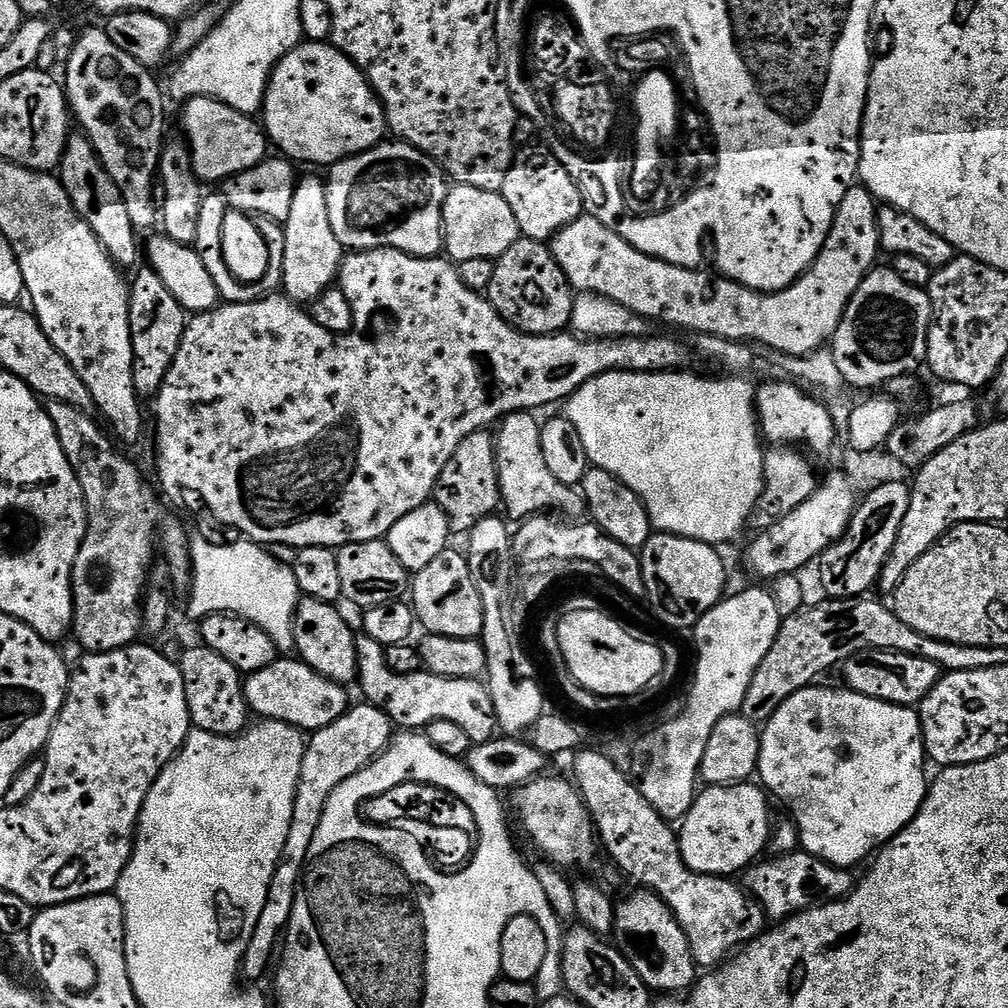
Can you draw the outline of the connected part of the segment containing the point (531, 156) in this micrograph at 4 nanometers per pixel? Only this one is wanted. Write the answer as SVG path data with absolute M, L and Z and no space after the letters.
M524 148L515 153L502 193L504 201L518 218L520 235L526 240L551 241L570 222L585 215L584 198L556 155L545 148Z

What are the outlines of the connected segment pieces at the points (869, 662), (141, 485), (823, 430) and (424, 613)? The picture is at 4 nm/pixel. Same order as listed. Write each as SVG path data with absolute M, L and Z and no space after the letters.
M879 650L859 652L858 655L850 657L844 661L842 671L845 680L843 683L851 691L866 694L870 698L878 698L882 702L905 706L919 705L920 701L926 698L926 694L934 690L942 675L940 667L926 658Z
M57 400L51 401L47 409L50 422L54 422L54 430L62 442L66 462L70 462L80 479L88 515L88 529L72 567L74 636L80 640L87 653L113 652L119 648L127 648L128 645L137 643L142 636L142 597L146 592L144 583L148 580L148 567L152 564L152 547L156 544L156 532L160 535L160 552L172 571L173 582L184 585L189 583L192 574L190 535L188 536L187 530L174 517L168 516L164 520L164 512L160 509L161 497L152 493L152 488L144 481L143 474L126 457L116 453L117 445L110 439L109 433L105 429L104 433L91 420L93 417L89 413Z
M780 379L782 380L772 380L769 384L756 388L756 418L763 439L772 446L801 446L813 457L827 457L836 432L827 405L807 396L799 383Z
M445 548L438 558L422 566L422 570L411 577L410 603L416 612L419 627L425 628L425 633L474 640L484 629L482 594L478 594L478 586L474 586L467 555L463 551L455 552L454 548Z

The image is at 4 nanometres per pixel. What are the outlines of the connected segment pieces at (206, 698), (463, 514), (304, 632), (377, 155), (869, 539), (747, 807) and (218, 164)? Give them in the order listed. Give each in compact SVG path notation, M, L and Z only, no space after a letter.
M203 646L185 647L178 657L178 663L182 682L186 686L186 702L193 729L215 736L237 736L249 727L250 709L244 700L242 673L230 666L222 654L214 654L214 650Z
M481 430L470 434L454 450L454 458L446 462L436 483L434 503L441 508L448 519L453 533L467 534L482 518L493 515L501 507L500 479L496 469L496 442L493 433Z
M301 599L294 618L295 655L311 666L318 674L336 684L351 685L357 679L359 659L356 657L356 639L352 628L344 621L336 604Z
M381 142L375 148L371 148L368 152L360 152L357 156L350 156L346 160L340 160L338 163L331 165L329 176L326 176L326 206L330 210L330 226L334 230L334 234L338 238L338 242L343 244L345 249L374 250L375 248L393 248L394 250L402 250L407 256L431 256L433 258L441 255L444 246L444 223L442 222L442 210L444 203L448 197L448 189L450 181L445 176L443 170L432 161L429 156L422 154L414 146L403 142Z
M905 481L887 482L884 486L867 493L857 503L856 512L844 531L844 536L832 544L818 561L820 584L824 587L823 595L834 600L851 600L863 597L871 588L877 587L880 571L884 569L894 550L902 518L910 510L911 487Z
M753 784L708 786L697 795L694 806L684 815L678 828L680 853L690 870L707 876L732 878L737 875L735 872L743 873L765 855L774 819L768 809L769 793Z
M208 96L189 97L183 108L182 120L184 132L188 135L186 143L192 151L192 169L202 182L229 180L231 176L250 170L265 159L267 152L264 151L270 148L270 141L253 117Z

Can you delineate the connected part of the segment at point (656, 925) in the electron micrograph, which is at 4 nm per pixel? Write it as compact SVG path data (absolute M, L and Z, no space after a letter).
M647 890L632 891L636 892L616 904L615 943L653 993L687 993L698 979L698 965L692 958L686 934L682 934L682 926L678 926L670 906L660 896Z

